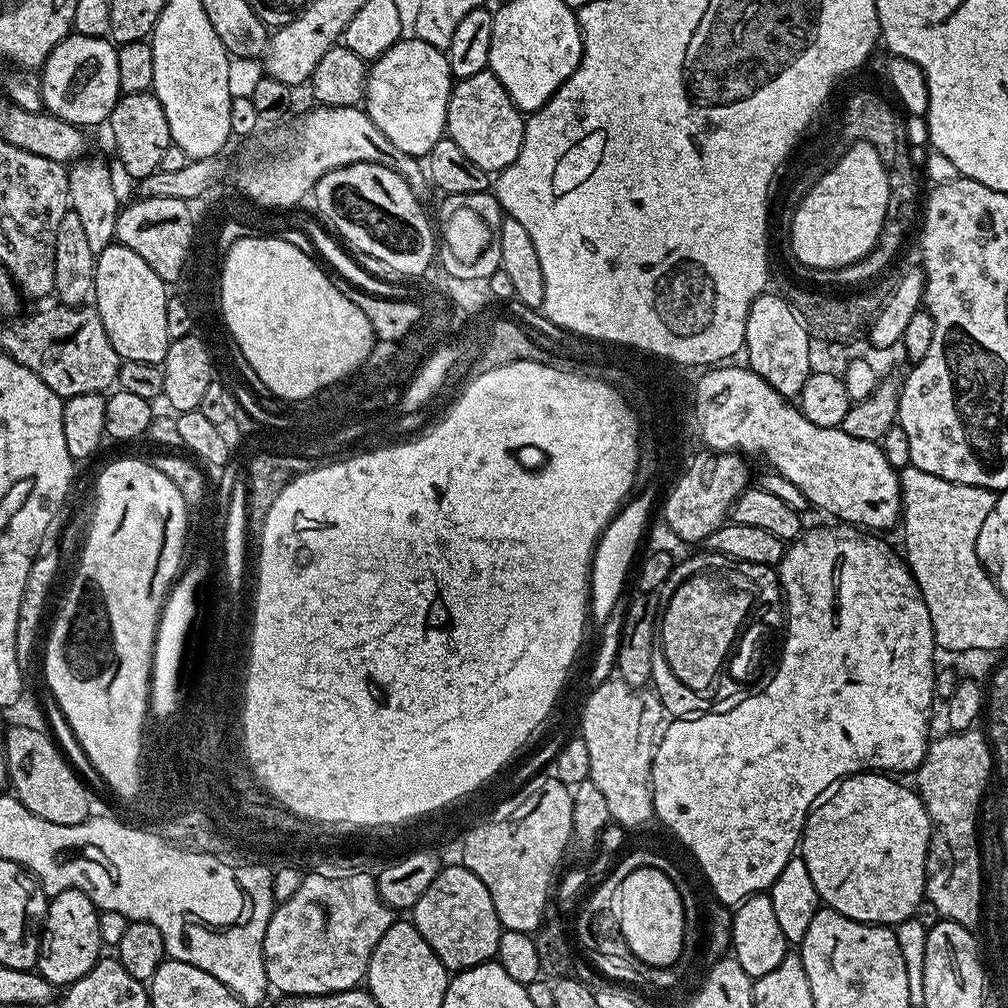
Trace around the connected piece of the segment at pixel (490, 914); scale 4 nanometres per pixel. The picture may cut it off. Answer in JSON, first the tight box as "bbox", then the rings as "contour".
{"bbox":[410,867,502,973],"contour":[[[441,867],[434,882],[426,886],[426,894],[422,894],[410,909],[410,920],[422,938],[430,942],[430,950],[434,950],[444,967],[453,973],[489,963],[498,950],[502,929],[490,890],[486,890],[486,886],[482,886],[479,878],[466,867]]]}

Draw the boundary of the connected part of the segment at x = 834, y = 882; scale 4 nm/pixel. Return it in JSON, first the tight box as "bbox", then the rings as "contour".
{"bbox":[798,772,932,924],"contour":[[[879,772],[845,776],[835,785],[831,795],[821,799],[809,812],[798,845],[798,855],[806,862],[806,870],[810,870],[814,890],[821,901],[838,914],[863,924],[901,924],[904,920],[913,919],[917,915],[916,907],[926,900],[924,875],[932,823],[919,791],[908,789],[896,780],[899,779]]]}

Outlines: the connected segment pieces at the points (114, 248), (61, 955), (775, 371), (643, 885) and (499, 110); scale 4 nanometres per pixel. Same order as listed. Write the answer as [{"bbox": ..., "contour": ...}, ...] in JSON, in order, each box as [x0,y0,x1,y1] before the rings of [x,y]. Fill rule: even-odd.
[{"bbox":[94,242,170,365],"contour":[[[114,242],[97,255],[94,307],[102,318],[102,326],[106,326],[106,338],[110,338],[110,346],[114,346],[121,361],[163,365],[170,343],[166,334],[168,288],[140,255],[122,243]]]},{"bbox":[36,888,102,986],"contour":[[[67,888],[65,892],[60,892],[51,897],[48,902],[48,914],[44,917],[43,927],[46,929],[46,935],[43,937],[40,953],[36,959],[36,968],[40,975],[48,979],[49,984],[53,986],[67,986],[73,984],[78,978],[82,978],[101,959],[102,945],[100,935],[98,934],[98,918],[100,912],[85,892],[79,888]]]},{"bbox":[743,291,814,398],"contour":[[[765,291],[750,306],[743,347],[743,351],[748,352],[746,364],[763,380],[770,382],[770,386],[774,386],[778,394],[785,398],[799,397],[802,386],[806,386],[806,378],[814,371],[812,347],[813,341],[809,339],[800,316],[787,300],[775,291]]]},{"bbox":[619,867,684,967],"contour":[[[652,867],[652,868],[642,868],[638,870],[634,870],[629,877],[626,878],[625,881],[622,882],[619,890],[620,890],[620,922],[621,922],[621,932],[625,936],[625,942],[628,945],[629,953],[637,961],[641,960],[639,963],[644,966],[650,967],[670,967],[673,964],[677,963],[680,959],[680,949],[683,946],[683,934],[684,934],[684,906],[682,902],[682,898],[679,896],[679,892],[676,889],[675,882],[671,875],[664,873],[666,872],[663,867]]]},{"bbox":[447,71,524,174],"contour":[[[482,71],[470,74],[470,78],[456,80],[448,99],[447,139],[458,142],[458,147],[466,153],[470,162],[482,166],[490,174],[499,174],[503,168],[510,166],[522,150],[524,121],[520,109],[514,106],[510,94],[498,82],[493,72]]]}]

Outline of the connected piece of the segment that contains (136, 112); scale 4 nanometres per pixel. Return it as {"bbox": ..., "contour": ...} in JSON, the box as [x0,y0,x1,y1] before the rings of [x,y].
{"bbox":[106,92,173,182],"contour":[[[125,92],[116,101],[112,115],[106,121],[112,127],[112,140],[116,143],[116,156],[128,176],[138,182],[158,171],[162,153],[173,143],[170,122],[166,122],[166,110],[158,102],[155,92]]]}

